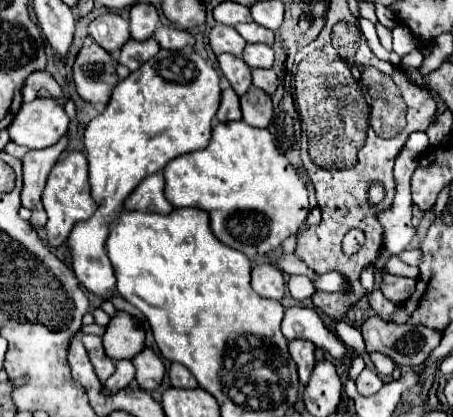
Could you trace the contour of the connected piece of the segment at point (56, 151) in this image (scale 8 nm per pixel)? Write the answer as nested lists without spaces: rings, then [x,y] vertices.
[[[65,134],[57,144],[43,148],[43,150],[29,150],[23,158],[23,192],[21,202],[25,208],[33,212],[31,224],[33,226],[45,226],[47,214],[41,204],[41,192],[47,182],[47,174],[55,166],[61,152],[67,148],[69,134]]]

